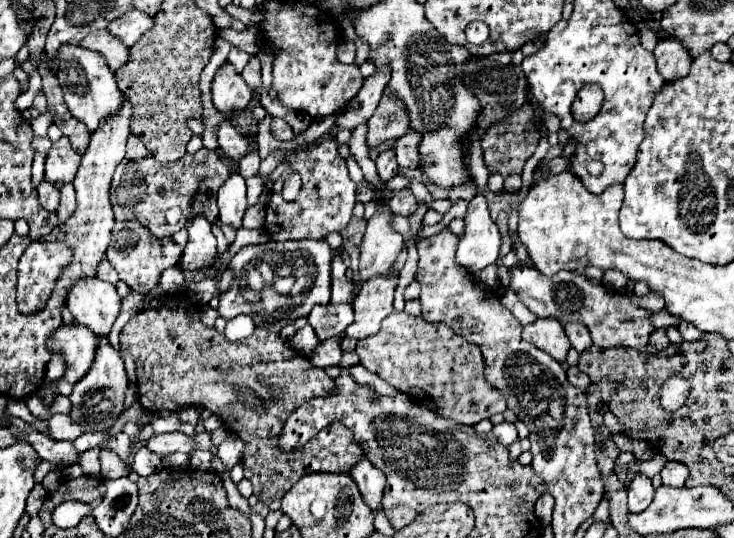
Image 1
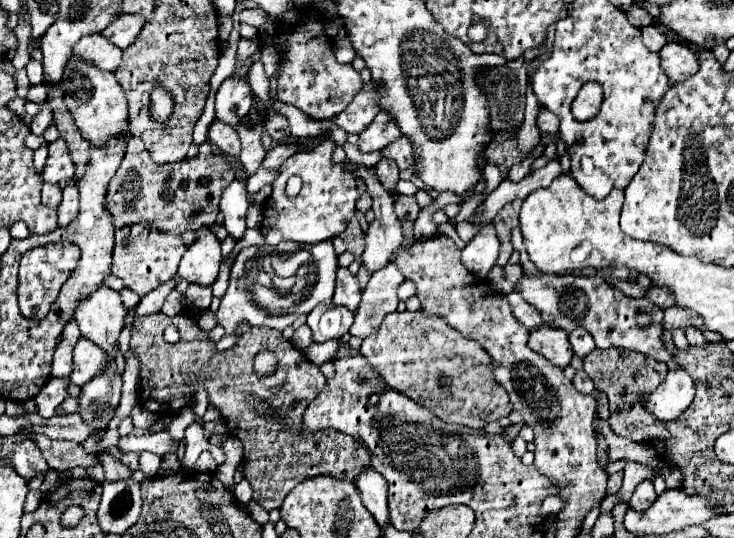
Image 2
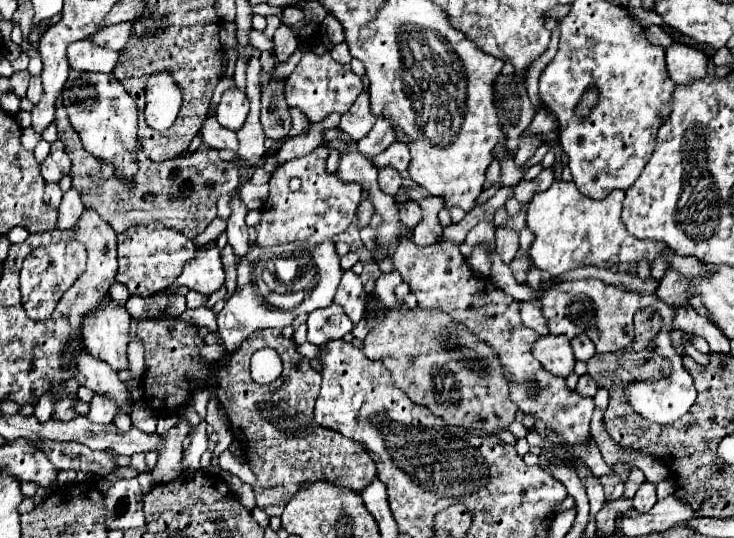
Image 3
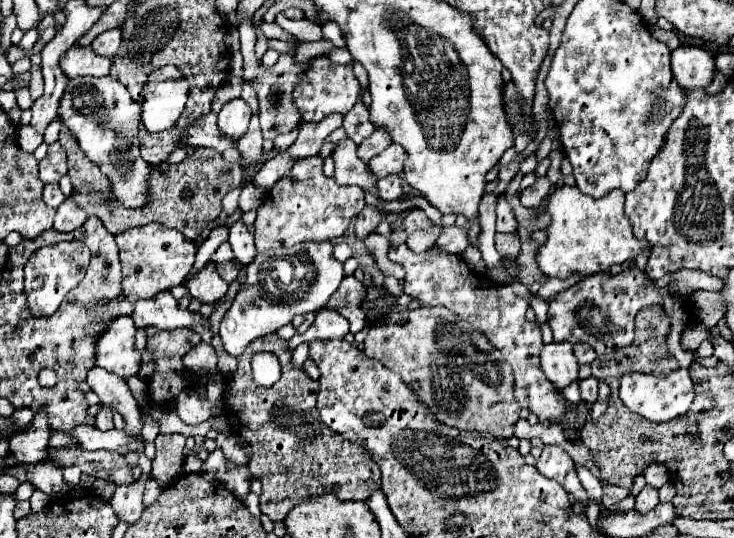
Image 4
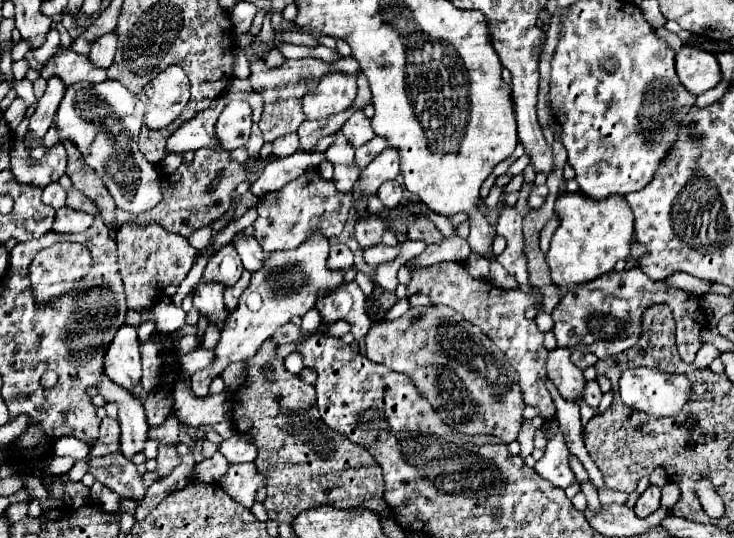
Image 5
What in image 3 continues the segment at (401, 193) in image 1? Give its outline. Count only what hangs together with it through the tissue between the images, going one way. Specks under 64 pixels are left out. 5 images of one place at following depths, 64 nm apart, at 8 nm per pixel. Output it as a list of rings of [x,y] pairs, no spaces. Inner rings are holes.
[[[414,200],[400,202],[400,204],[398,204],[398,210],[400,210],[400,222],[402,222],[408,230],[412,230],[412,228],[420,222],[420,218],[422,218],[422,210],[420,210],[418,202],[414,202]]]

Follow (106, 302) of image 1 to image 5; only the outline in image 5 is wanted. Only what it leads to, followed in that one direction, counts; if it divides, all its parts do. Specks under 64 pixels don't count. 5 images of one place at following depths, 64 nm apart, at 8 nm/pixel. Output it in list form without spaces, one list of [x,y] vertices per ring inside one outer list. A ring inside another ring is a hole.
[[[122,324],[116,332],[116,338],[106,346],[104,374],[116,380],[116,384],[130,390],[134,384],[140,382],[142,364],[140,364],[140,346],[134,326]]]

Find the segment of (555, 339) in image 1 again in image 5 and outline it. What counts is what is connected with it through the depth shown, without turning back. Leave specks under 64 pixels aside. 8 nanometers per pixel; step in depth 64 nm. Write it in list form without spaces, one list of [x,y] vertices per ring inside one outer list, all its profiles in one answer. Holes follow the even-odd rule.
[[[558,346],[554,350],[548,350],[546,370],[548,378],[554,382],[554,386],[566,400],[582,398],[582,386],[586,380],[582,376],[582,370],[570,360],[570,348]]]

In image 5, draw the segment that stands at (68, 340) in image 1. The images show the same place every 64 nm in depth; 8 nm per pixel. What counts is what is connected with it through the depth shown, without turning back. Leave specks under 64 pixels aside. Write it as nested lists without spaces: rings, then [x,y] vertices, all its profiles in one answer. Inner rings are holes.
[[[100,376],[98,384],[98,394],[104,396],[104,400],[114,402],[118,406],[118,420],[120,420],[120,450],[126,458],[132,458],[136,452],[144,448],[146,442],[146,432],[148,432],[148,422],[144,414],[144,406],[122,386],[118,386],[114,380],[108,376]]]

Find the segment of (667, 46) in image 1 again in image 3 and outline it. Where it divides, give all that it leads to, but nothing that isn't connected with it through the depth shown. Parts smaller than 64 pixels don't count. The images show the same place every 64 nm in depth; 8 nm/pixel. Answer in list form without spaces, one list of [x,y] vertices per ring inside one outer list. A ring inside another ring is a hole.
[[[670,44],[666,48],[666,68],[676,84],[690,84],[704,74],[706,54],[686,44]]]

